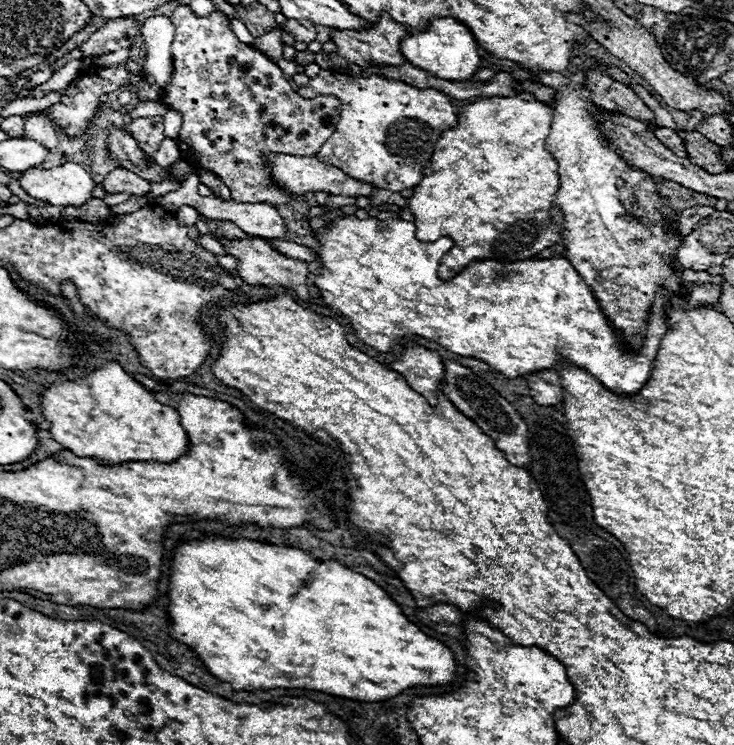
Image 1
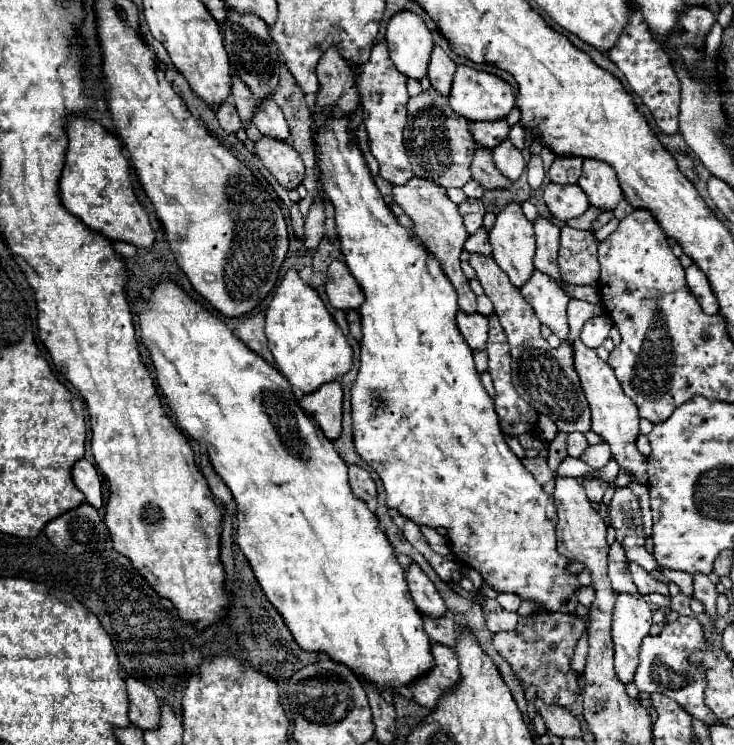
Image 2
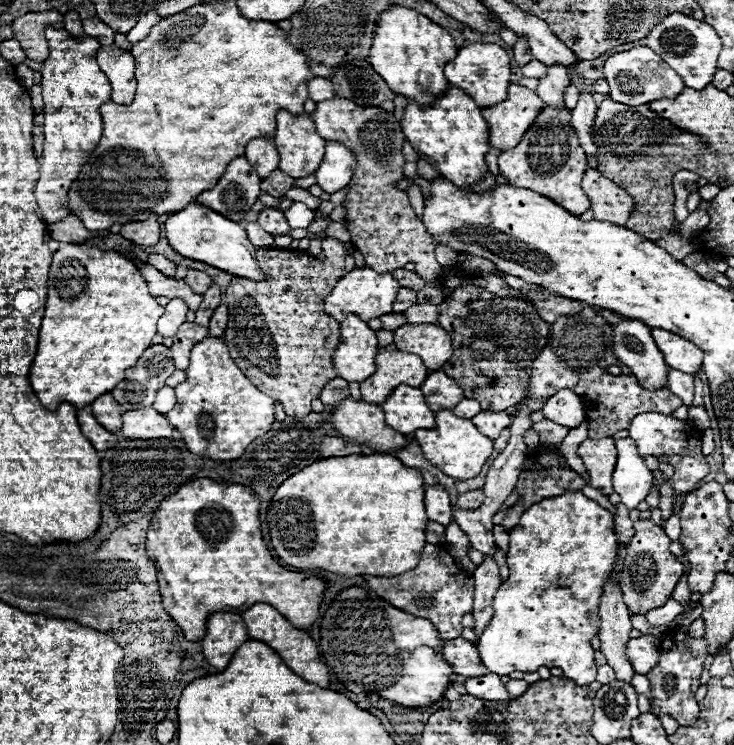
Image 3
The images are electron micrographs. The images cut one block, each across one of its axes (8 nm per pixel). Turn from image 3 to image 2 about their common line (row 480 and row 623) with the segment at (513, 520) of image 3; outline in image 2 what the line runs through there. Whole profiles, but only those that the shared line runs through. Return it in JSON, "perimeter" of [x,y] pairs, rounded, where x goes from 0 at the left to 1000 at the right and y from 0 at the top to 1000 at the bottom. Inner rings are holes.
{"perimeter":[[[738,821],[708,830],[703,846],[698,848],[673,851],[670,864],[678,872],[678,878],[684,878],[684,883],[692,886],[711,918],[728,921],[730,934],[736,934],[747,945],[763,945],[771,950],[787,934],[787,905],[779,902],[777,886],[782,881],[785,862],[796,851],[796,846],[798,835],[787,827],[766,821]]]}

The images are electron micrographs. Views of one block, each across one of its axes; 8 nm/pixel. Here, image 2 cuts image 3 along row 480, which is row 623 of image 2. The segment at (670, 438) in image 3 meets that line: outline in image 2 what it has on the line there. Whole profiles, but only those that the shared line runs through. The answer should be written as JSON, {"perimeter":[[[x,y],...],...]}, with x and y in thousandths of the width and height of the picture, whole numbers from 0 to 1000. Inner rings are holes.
{"perimeter":[[[926,827],[921,835],[907,838],[896,854],[877,856],[872,872],[872,897],[866,902],[864,918],[877,932],[896,929],[921,940],[937,958],[967,974],[978,972],[978,966],[959,950],[959,899],[948,897],[946,891],[937,891],[937,881],[948,870],[959,870],[959,864],[962,864],[962,851],[954,835],[948,830]]]}

